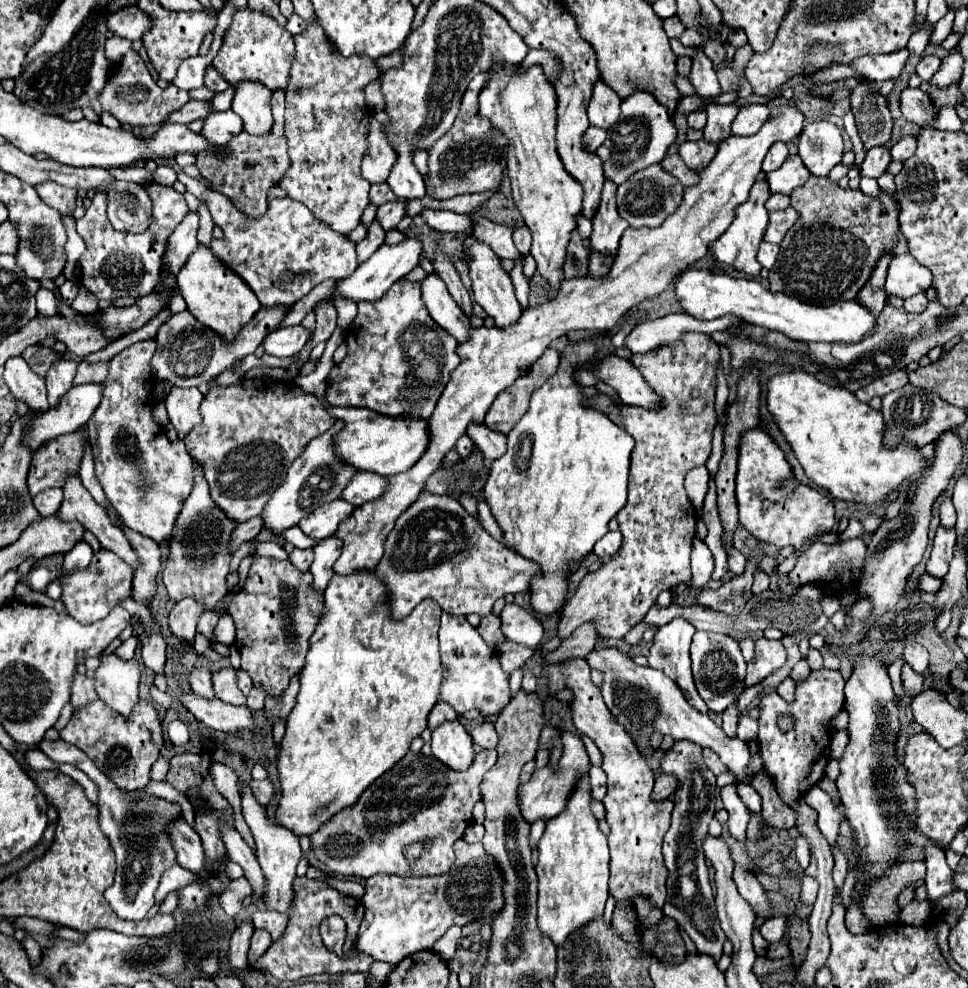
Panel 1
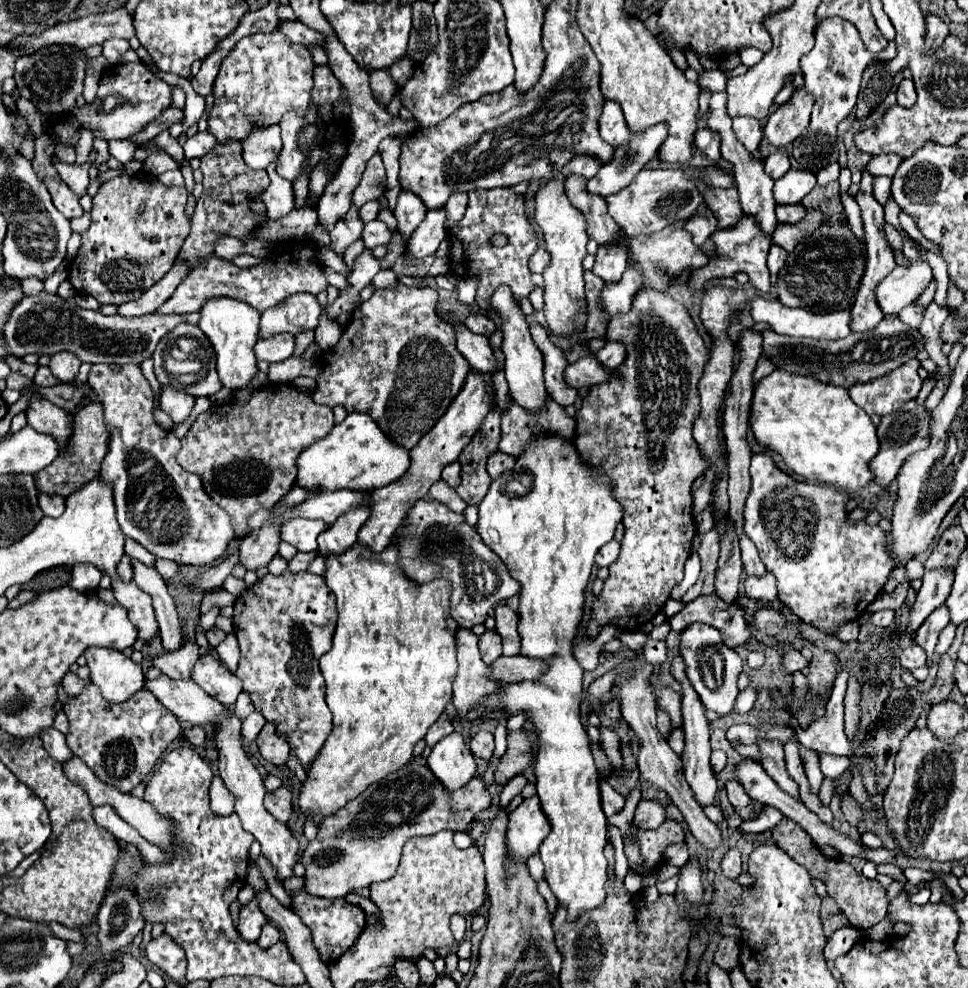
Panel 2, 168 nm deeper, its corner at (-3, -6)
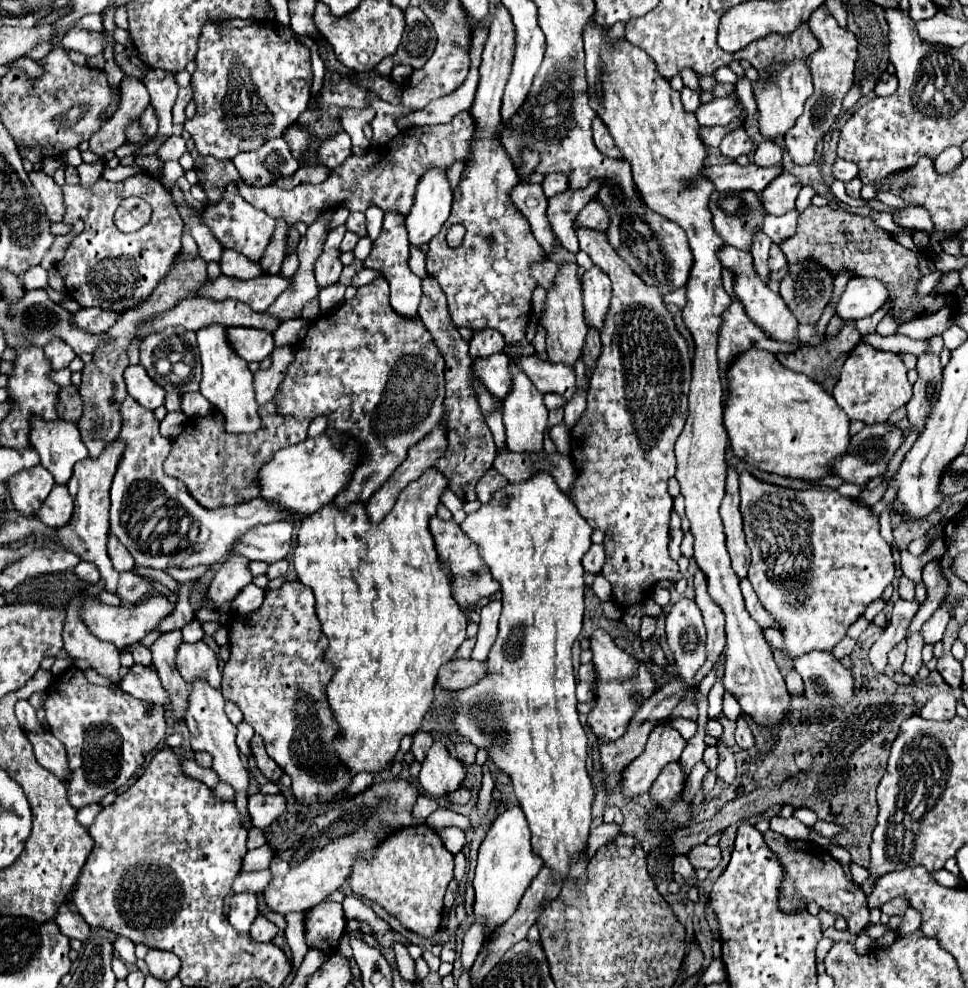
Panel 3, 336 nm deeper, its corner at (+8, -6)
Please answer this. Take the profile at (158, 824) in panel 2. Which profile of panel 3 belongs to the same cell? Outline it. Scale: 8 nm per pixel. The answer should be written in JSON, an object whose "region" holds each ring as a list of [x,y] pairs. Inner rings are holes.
{"region":[[[45,731],[43,735],[29,735],[29,741],[33,743],[37,761],[55,777],[59,777],[61,781],[67,781],[71,775],[71,769],[69,769],[65,747],[59,743],[59,739],[55,739],[49,731]]]}

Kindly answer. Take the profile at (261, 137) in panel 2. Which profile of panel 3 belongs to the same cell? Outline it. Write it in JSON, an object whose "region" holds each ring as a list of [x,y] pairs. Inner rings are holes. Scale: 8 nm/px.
{"region":[[[281,137],[267,139],[257,151],[235,155],[233,163],[247,185],[259,187],[269,185],[269,181],[275,177],[291,175],[295,169],[299,169],[297,161],[287,149],[287,143]]]}

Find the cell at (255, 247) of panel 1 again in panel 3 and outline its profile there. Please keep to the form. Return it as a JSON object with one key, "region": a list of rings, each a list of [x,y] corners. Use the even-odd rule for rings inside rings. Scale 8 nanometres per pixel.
{"region":[[[281,273],[277,275],[259,275],[253,279],[237,279],[237,277],[227,277],[219,275],[217,279],[207,279],[199,289],[197,297],[205,297],[211,301],[239,301],[249,305],[253,311],[265,311],[285,289],[289,289],[293,279],[283,277]]]}

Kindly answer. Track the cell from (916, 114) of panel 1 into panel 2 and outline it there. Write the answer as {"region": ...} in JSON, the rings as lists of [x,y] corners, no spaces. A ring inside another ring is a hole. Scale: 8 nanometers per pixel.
{"region":[[[902,79],[896,95],[898,95],[898,103],[902,103],[902,107],[912,107],[916,103],[916,91],[914,91],[912,79]]]}

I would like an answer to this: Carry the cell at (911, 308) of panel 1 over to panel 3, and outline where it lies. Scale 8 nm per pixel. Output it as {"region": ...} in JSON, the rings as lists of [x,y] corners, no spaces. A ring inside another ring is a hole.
{"region":[[[925,351],[919,355],[917,371],[919,379],[913,385],[913,397],[907,403],[907,419],[923,429],[923,423],[927,419],[927,411],[931,411],[931,403],[935,403],[935,395],[939,395],[939,383],[941,383],[941,369],[939,355]]]}

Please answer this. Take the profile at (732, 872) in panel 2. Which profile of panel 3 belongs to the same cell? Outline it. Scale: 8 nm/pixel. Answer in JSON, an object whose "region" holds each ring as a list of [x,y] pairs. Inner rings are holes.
{"region":[[[697,845],[697,847],[693,847],[689,853],[687,853],[687,857],[689,857],[689,861],[691,861],[691,865],[695,867],[695,869],[707,869],[707,871],[711,871],[711,869],[715,869],[717,865],[719,865],[719,861],[721,861],[721,849],[719,847],[711,847],[711,845]]]}

